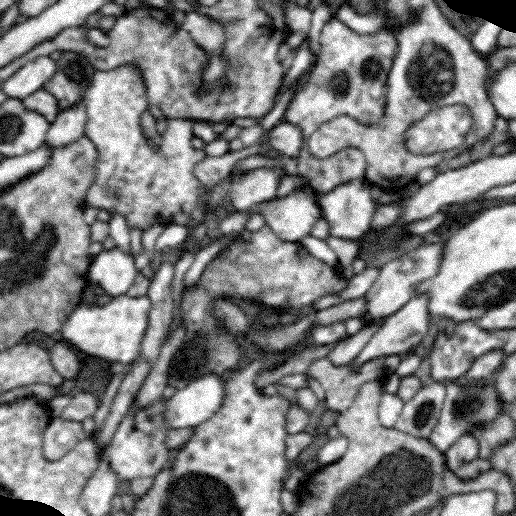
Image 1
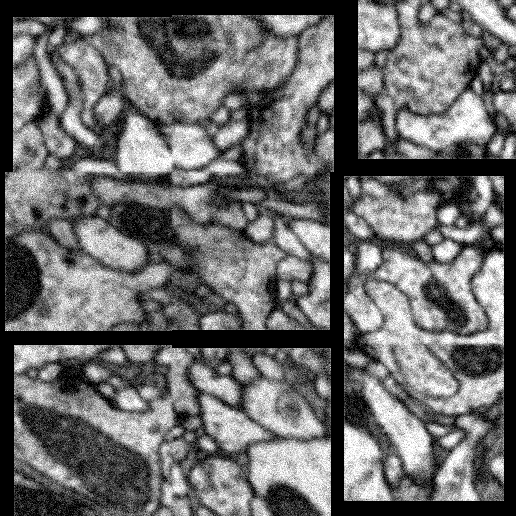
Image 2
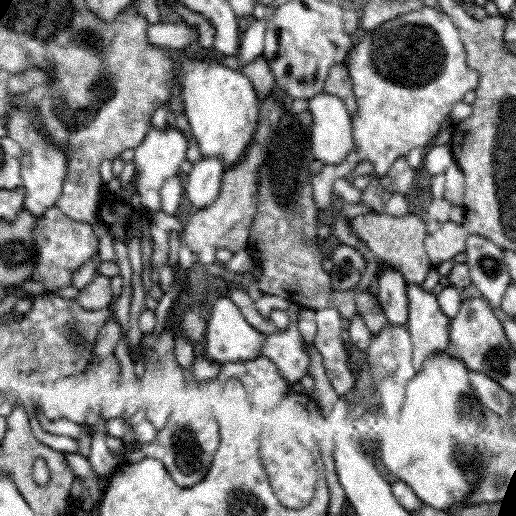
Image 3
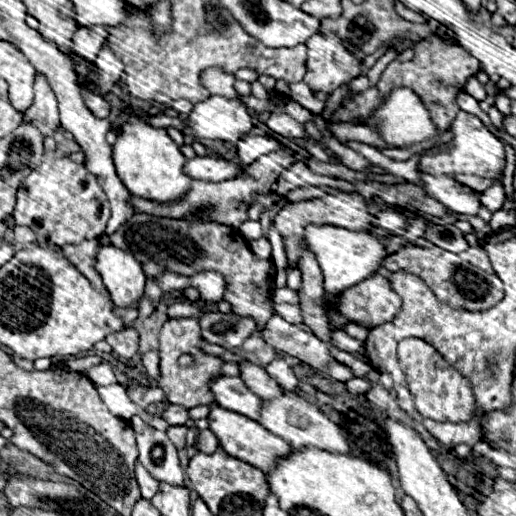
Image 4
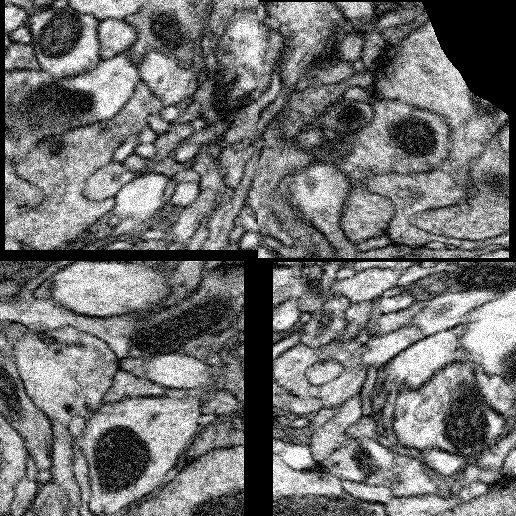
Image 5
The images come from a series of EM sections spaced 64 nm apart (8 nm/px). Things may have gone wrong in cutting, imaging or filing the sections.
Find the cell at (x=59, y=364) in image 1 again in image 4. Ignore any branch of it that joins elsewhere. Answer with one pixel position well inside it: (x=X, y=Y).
(x=110, y=68)

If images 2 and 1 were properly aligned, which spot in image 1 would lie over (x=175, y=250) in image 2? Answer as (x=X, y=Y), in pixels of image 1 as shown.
(x=231, y=328)

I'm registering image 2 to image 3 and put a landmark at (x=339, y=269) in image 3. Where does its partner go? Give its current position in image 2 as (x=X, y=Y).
(x=227, y=314)

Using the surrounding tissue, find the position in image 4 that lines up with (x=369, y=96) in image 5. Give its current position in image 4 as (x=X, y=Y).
(x=473, y=239)

